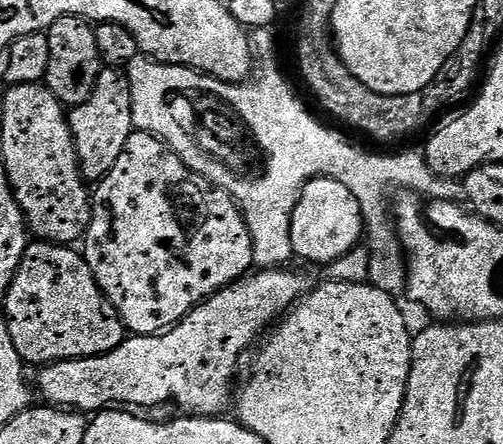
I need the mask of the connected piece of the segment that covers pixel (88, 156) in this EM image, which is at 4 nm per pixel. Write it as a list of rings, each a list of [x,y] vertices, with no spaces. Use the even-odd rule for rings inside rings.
[[[120,69],[101,70],[90,97],[82,105],[67,112],[68,127],[76,142],[76,158],[80,160],[80,174],[88,181],[99,181],[114,169],[114,161],[122,157],[122,149],[132,136],[132,102],[130,81]]]

